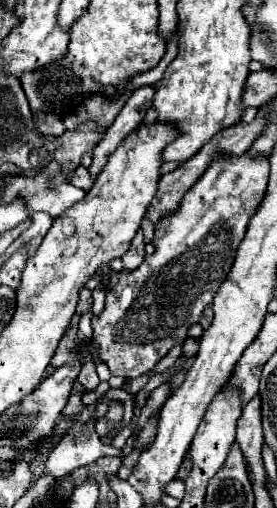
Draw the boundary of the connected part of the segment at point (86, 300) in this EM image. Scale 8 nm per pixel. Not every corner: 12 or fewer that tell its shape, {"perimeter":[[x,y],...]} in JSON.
{"perimeter":[[82,287],[76,313],[84,313],[92,307],[90,289]]}

